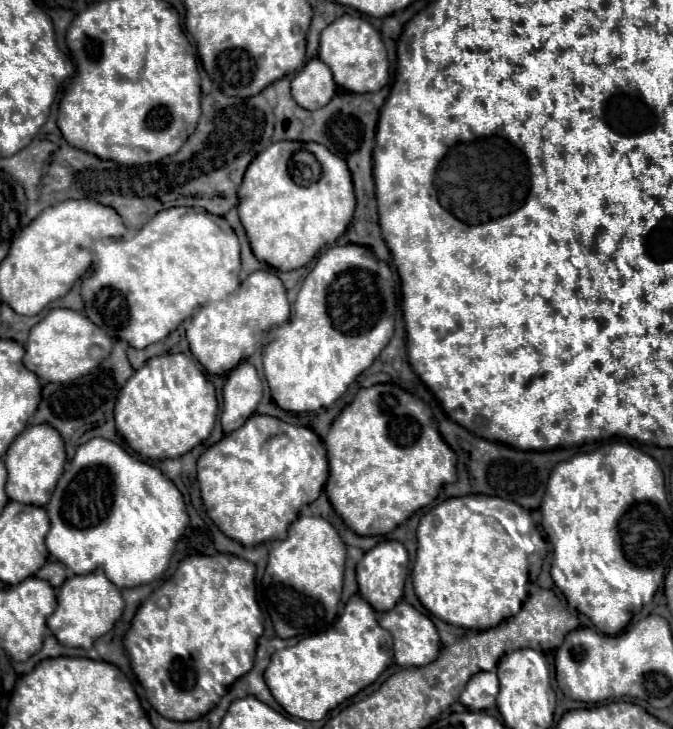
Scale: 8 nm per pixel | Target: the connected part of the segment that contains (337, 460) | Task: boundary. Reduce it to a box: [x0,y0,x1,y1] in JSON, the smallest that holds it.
[324,384,456,536]

